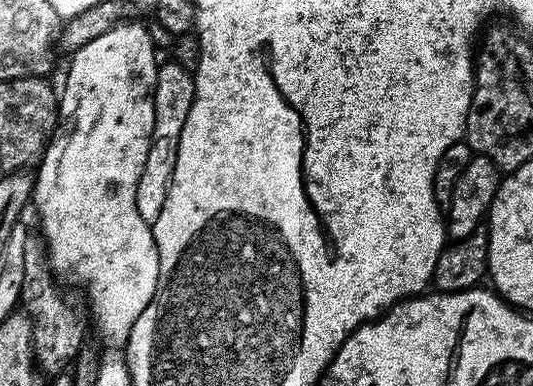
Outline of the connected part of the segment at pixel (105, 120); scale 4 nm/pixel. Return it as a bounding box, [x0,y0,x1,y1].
[34,20,158,344]

